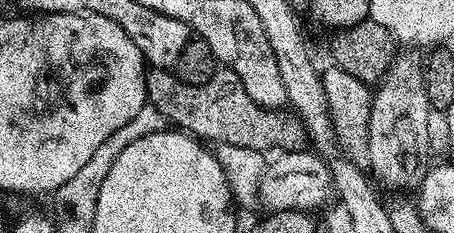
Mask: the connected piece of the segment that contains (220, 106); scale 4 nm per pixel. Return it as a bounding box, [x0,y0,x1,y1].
[146,68,305,152]

